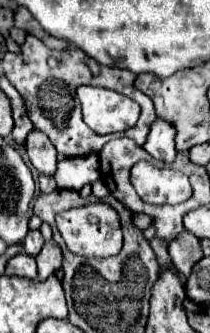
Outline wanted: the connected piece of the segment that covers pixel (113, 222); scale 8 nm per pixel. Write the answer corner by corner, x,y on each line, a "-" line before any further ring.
95,203
95,205
85,205
85,207
79,207
79,209
61,211
57,215
57,229
63,235
63,239
67,243
67,249
71,253
75,253
75,255
111,257
111,255
117,255
121,251
121,247
123,247
119,217
105,203

